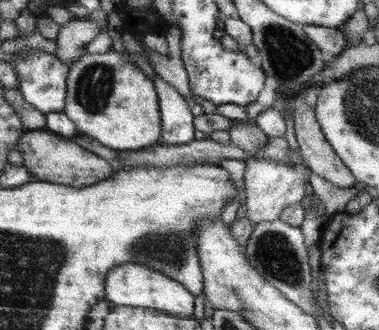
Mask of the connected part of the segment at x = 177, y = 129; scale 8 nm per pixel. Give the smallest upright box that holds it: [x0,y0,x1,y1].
[152,74,196,146]

